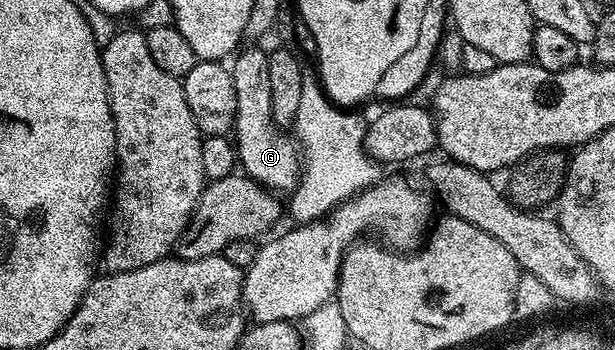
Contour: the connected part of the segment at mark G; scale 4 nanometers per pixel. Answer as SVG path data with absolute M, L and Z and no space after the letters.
M241 48L231 62L238 111L234 126L234 144L239 168L253 181L273 191L291 191L300 182L302 154L297 142L283 128L272 122L270 107L270 67L268 53L260 49Z

